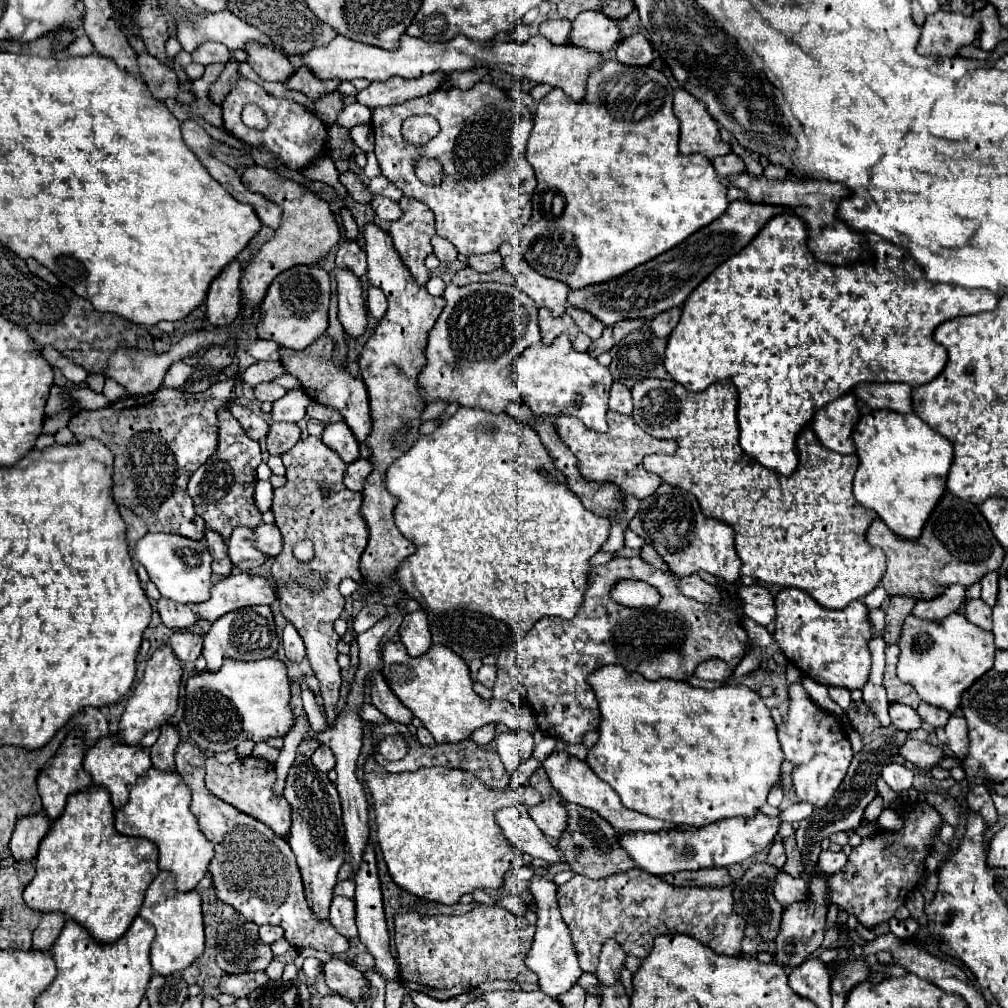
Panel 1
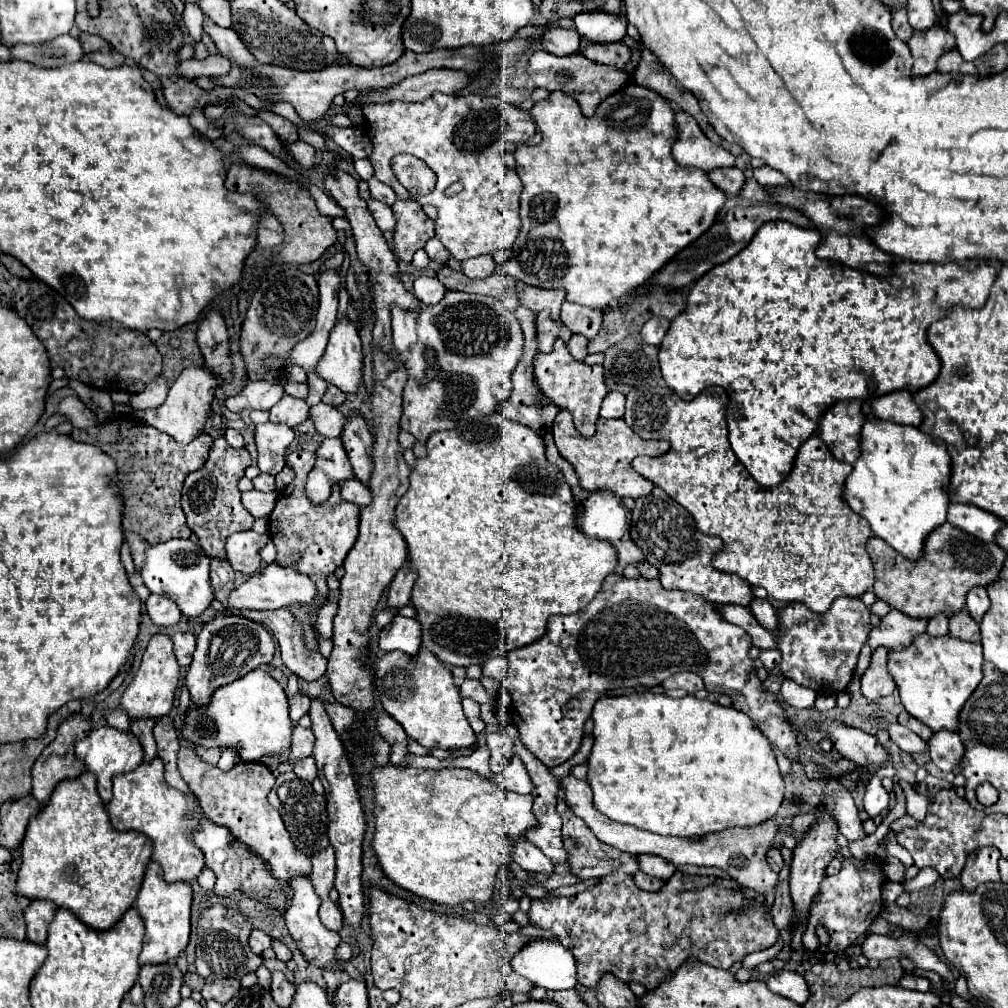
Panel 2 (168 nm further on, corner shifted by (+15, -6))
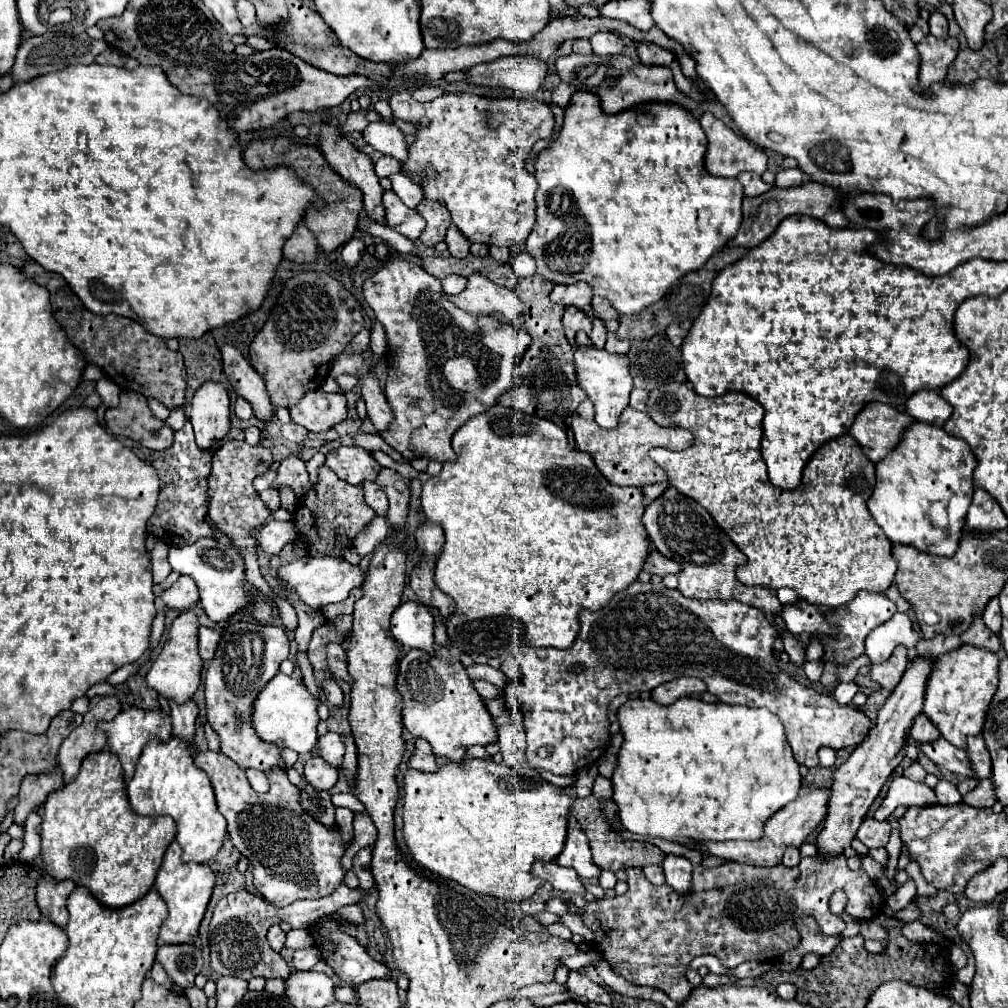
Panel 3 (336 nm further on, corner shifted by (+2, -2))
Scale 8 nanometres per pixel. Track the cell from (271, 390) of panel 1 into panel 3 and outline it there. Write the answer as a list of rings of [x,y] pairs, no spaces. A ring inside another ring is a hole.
[[[237,398],[237,402],[235,402],[235,414],[237,414],[241,420],[249,420],[249,418],[253,416],[251,404],[249,404],[245,398]]]

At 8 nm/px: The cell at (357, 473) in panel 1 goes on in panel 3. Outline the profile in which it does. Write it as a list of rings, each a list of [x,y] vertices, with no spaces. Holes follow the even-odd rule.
[[[365,482],[363,490],[365,490],[365,502],[377,512],[377,516],[385,516],[389,508],[385,492],[375,482]]]

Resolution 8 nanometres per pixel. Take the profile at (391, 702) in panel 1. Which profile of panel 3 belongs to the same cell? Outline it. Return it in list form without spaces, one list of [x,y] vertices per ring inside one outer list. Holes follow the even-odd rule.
[[[415,738],[415,750],[409,758],[409,766],[421,772],[433,772],[437,770],[437,762],[435,762],[435,754],[431,750],[431,746],[423,740],[423,738]]]

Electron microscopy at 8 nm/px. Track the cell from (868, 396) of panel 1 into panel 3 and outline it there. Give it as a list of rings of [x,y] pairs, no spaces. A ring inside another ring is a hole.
[[[921,390],[915,392],[909,400],[907,400],[907,414],[913,416],[915,420],[921,422],[929,422],[935,426],[943,426],[945,420],[951,416],[953,408],[949,406],[949,402],[945,402],[939,392],[935,390]]]

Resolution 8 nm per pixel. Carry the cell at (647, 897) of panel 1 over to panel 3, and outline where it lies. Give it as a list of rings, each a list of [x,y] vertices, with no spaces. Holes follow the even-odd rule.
[[[803,858],[799,866],[785,868],[757,868],[757,866],[745,866],[745,864],[721,864],[715,868],[695,866],[693,868],[693,886],[689,894],[679,894],[671,886],[653,886],[641,868],[629,868],[627,870],[629,890],[623,896],[615,898],[597,898],[593,902],[587,902],[585,906],[573,906],[573,914],[583,920],[583,924],[595,934],[593,948],[609,962],[609,966],[627,982],[637,986],[653,986],[663,990],[671,1000],[683,1002],[689,992],[691,984],[685,978],[689,962],[695,956],[713,954],[717,956],[723,966],[735,968],[741,962],[747,960],[763,960],[765,952],[767,958],[771,956],[771,940],[773,940],[773,960],[781,958],[783,952],[793,950],[799,944],[799,934],[795,930],[795,918],[813,916],[821,928],[823,934],[835,936],[841,934],[845,928],[845,922],[839,916],[833,916],[829,912],[829,898],[835,890],[843,890],[847,894],[849,910],[847,914],[853,916],[859,922],[869,922],[879,912],[879,908],[885,906],[885,900],[879,894],[879,888],[875,882],[863,872],[863,870],[849,870],[847,858],[831,858],[829,862],[821,862],[821,858]]]

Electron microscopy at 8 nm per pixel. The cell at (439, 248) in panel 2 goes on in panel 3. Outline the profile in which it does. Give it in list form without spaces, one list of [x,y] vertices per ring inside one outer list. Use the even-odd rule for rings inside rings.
[[[451,224],[449,230],[447,230],[447,238],[445,238],[445,242],[447,242],[447,246],[449,246],[451,256],[455,256],[455,258],[465,258],[465,256],[469,254],[469,246],[471,246],[471,242],[465,240],[465,236],[463,236],[453,224]]]

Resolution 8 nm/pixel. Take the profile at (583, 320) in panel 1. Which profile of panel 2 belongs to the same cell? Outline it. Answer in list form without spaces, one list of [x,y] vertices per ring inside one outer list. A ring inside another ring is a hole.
[[[564,302],[560,320],[574,334],[582,334],[586,338],[594,338],[598,334],[598,330],[600,330],[600,324],[602,324],[602,310],[594,310],[594,308],[588,308],[588,306]]]

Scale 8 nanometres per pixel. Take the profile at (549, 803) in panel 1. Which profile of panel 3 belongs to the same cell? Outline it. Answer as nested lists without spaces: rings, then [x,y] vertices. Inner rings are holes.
[[[571,816],[569,818],[569,828],[567,828],[567,838],[561,854],[555,858],[557,864],[573,868],[581,878],[597,878],[601,870],[593,866],[591,860],[591,850],[589,850],[589,840],[585,838],[585,832],[581,830],[579,822]]]

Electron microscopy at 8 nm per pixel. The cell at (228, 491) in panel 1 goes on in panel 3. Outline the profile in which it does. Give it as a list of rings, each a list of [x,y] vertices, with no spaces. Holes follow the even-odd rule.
[[[227,440],[213,454],[213,468],[211,468],[211,474],[209,474],[209,518],[215,524],[215,528],[221,534],[225,534],[233,542],[233,546],[239,550],[239,554],[243,556],[247,580],[253,582],[253,586],[257,586],[257,590],[261,590],[265,596],[275,600],[285,628],[295,630],[297,628],[295,608],[287,600],[277,598],[271,592],[269,584],[263,580],[263,576],[259,572],[259,564],[257,564],[257,546],[255,546],[253,536],[251,536],[251,530],[263,526],[271,516],[271,510],[259,500],[259,494],[255,492],[251,482],[257,474],[265,472],[271,464],[273,464],[273,458],[271,458],[269,448],[265,448],[261,444],[259,446],[249,446],[247,442],[241,442],[241,440]]]

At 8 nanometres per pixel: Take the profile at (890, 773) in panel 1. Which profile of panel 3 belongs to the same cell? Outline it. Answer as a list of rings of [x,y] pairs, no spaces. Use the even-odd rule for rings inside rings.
[[[905,776],[893,778],[889,792],[877,812],[873,814],[877,820],[887,820],[897,806],[931,806],[935,804],[935,792],[925,782],[913,782]]]

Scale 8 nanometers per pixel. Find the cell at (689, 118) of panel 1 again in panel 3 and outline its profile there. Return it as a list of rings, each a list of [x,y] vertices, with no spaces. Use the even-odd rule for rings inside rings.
[[[705,112],[699,122],[709,142],[705,152],[705,170],[711,176],[737,176],[745,170],[763,174],[767,170],[767,154],[753,142],[739,138],[711,112]]]

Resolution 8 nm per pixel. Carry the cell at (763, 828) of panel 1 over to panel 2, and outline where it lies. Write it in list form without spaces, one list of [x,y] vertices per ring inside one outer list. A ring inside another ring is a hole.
[[[642,854],[642,856],[638,856],[638,860],[640,860],[640,870],[644,874],[660,878],[660,880],[668,880],[676,872],[676,866],[664,858],[660,858],[660,856]]]

